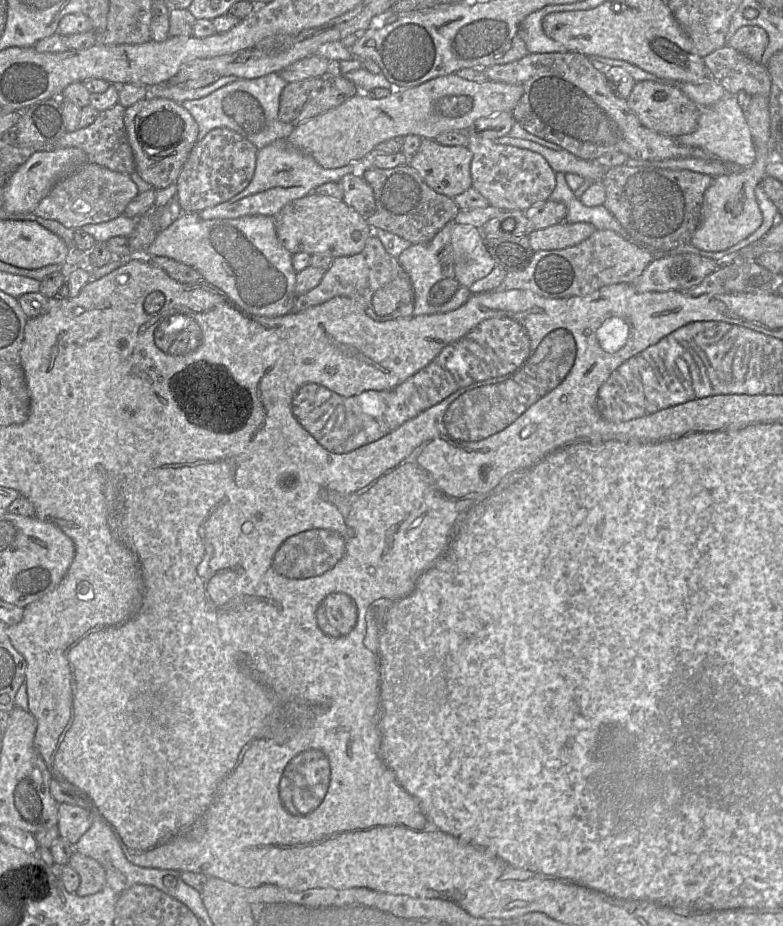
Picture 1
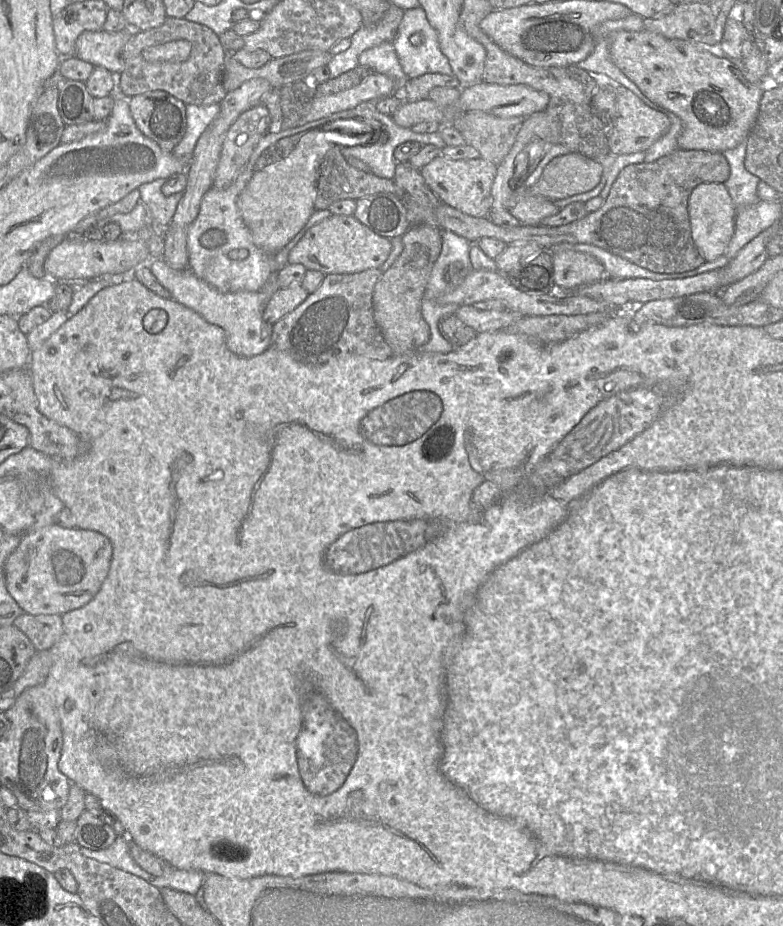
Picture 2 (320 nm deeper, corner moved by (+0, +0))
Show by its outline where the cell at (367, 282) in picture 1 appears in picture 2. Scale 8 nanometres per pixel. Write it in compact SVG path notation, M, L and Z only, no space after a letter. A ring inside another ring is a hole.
M379 268L358 273L325 275L321 285L293 311L272 325L271 346L295 360L323 365L333 358L356 354L385 360L393 351L384 339L373 314L373 292L382 275Z

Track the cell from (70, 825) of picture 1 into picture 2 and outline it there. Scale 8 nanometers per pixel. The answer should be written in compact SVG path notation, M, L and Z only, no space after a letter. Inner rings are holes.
M85 809L76 820L76 843L93 850L108 848L118 837L106 812Z

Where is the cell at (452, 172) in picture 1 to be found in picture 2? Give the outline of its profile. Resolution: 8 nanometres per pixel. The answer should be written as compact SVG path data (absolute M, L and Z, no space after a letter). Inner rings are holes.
M439 155L420 169L428 187L442 203L474 217L488 218L492 209L492 185L497 166L481 157L470 160L452 160Z

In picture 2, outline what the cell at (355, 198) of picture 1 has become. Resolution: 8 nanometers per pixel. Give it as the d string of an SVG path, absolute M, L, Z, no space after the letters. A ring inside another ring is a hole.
M376 193L356 200L353 216L376 234L389 239L402 237L411 227L402 201L392 193Z

